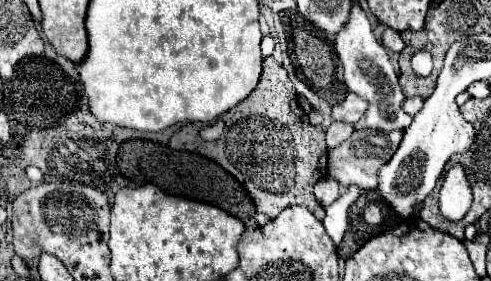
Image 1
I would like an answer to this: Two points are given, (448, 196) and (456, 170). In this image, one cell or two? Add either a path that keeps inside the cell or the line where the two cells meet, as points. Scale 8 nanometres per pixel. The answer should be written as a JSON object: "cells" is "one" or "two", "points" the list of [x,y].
{"cells":"one","points":[[452,183]]}

